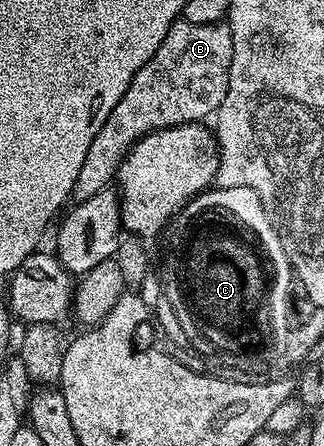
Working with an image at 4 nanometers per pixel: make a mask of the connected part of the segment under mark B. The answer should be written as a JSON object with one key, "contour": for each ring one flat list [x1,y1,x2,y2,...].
{"contour":[[182,18,176,20,169,34,165,34,165,42,157,46,157,54,153,54,153,58,145,62,141,70,137,70,133,82,129,82,129,90,125,90,121,102,113,106,113,114,105,118,105,126,101,126,97,138,93,138,89,154,85,154,85,163,81,165,81,174,77,174,77,182,71,191,71,200,78,202,85,198,93,198,93,194,104,191,110,185,107,183,110,180,112,183,118,177,121,162,127,157,132,146,151,132,182,124,198,124,214,117,225,98,225,90,229,90,229,66,232,62,233,38,231,27,227,23,198,24]]}

